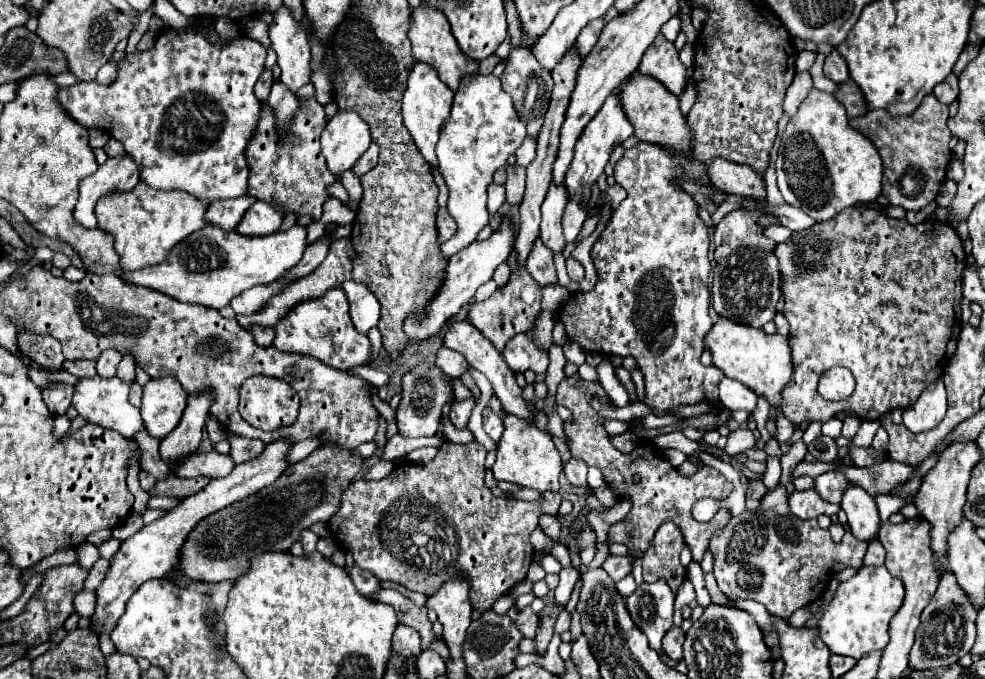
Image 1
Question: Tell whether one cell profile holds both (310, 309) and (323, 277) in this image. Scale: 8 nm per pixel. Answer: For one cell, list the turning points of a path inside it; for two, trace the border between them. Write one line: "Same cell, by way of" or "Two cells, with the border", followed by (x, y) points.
Two cells, with the border (274, 327), (278, 320), (283, 318), (286, 312), (298, 302), (319, 298), (330, 288), (341, 287)

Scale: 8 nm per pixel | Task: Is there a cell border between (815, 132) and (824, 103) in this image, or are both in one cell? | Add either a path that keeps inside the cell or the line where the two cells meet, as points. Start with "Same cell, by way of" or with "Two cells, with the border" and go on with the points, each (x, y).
Same cell, by way of (824, 119)

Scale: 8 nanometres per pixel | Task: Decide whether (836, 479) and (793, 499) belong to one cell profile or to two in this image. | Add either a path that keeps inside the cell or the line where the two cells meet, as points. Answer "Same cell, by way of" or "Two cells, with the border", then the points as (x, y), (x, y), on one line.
Two cells, with the border (814, 487), (814, 490), (816, 490), (816, 492), (818, 492), (818, 494), (824, 500), (826, 500), (826, 502), (841, 505)

